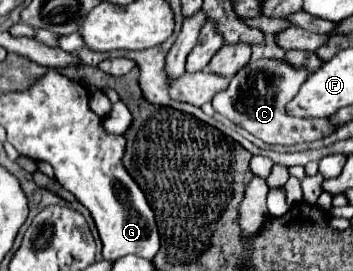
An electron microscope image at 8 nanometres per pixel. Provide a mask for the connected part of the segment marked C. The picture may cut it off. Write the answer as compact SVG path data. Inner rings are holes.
M263 58L263 60L251 62L245 68L241 68L235 74L235 78L231 80L231 84L223 92L219 92L211 100L211 104L213 104L215 112L219 112L221 116L225 116L227 120L241 126L243 130L251 132L253 136L257 136L259 140L263 140L267 144L293 146L299 142L319 140L319 138L325 138L335 132L335 128L329 126L327 118L321 118L321 120L293 118L293 116L287 116L287 112L285 112L285 104L289 102L289 98L293 98L297 94L297 90L301 88L301 84L305 82L307 76L309 76L309 72L305 68L295 70L283 60L277 62L277 60ZM259 76L269 76L269 78L265 78L265 88L261 88L261 94L259 94Z

